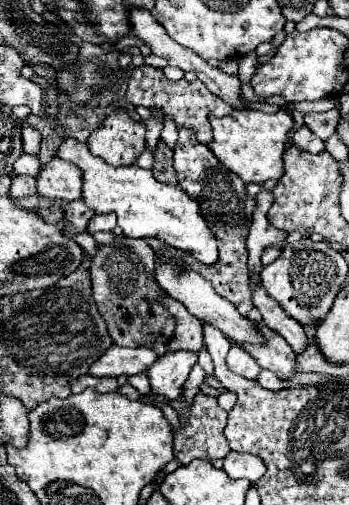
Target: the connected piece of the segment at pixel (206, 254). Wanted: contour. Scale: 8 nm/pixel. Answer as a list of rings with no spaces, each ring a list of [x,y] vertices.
[[[65,139],[57,149],[57,157],[75,163],[83,171],[83,199],[95,213],[117,213],[119,227],[129,239],[155,237],[169,247],[187,251],[203,265],[215,265],[219,261],[215,235],[209,229],[201,209],[193,197],[183,193],[175,185],[159,183],[151,171],[137,165],[113,167],[107,165],[101,157],[91,155],[87,145]]]

